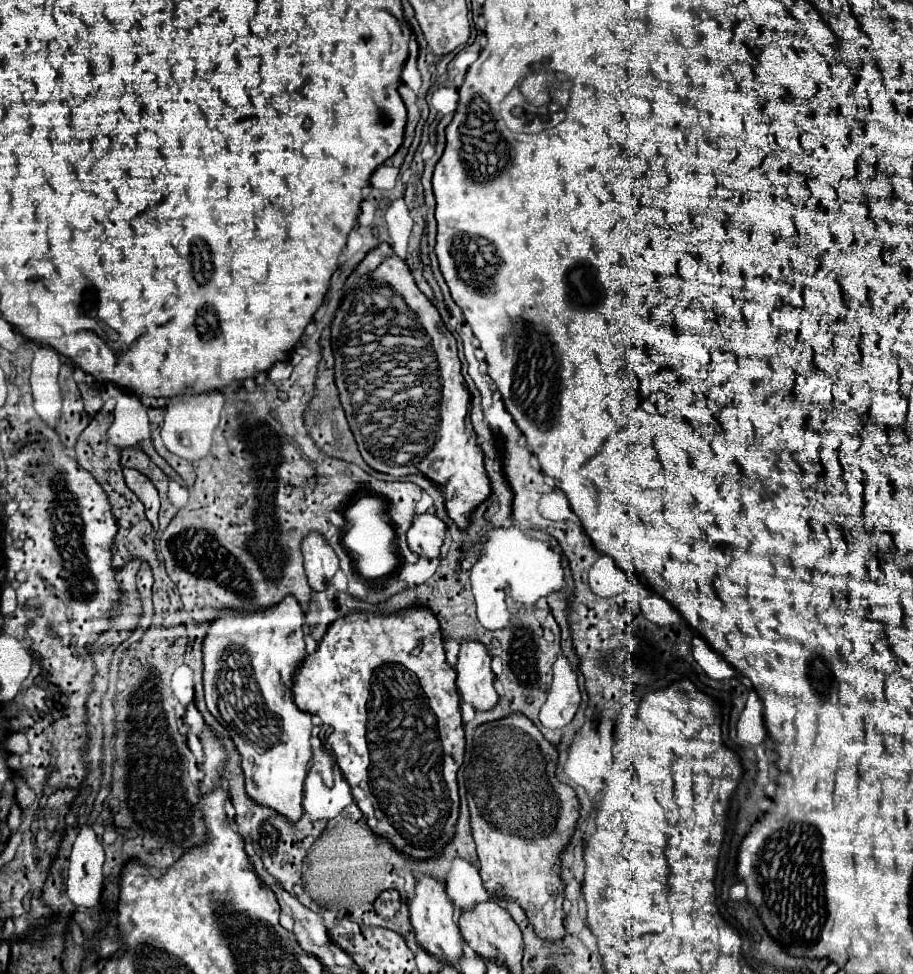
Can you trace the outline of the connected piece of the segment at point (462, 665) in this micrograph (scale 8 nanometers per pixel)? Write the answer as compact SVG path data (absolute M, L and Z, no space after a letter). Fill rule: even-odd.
M463 641L457 663L457 687L467 705L475 711L491 711L499 695L493 687L495 675L491 671L491 657L481 643Z

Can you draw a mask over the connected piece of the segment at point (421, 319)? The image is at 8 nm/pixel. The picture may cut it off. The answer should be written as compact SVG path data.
M381 243L363 259L345 281L343 291L345 297L331 323L335 383L365 463L395 479L423 475L433 481L441 487L447 515L459 529L467 529L473 511L491 495L491 481L483 465L483 449L477 443L477 433L469 419L471 395L461 375L455 337L443 325L435 305L415 285L407 263L387 243Z

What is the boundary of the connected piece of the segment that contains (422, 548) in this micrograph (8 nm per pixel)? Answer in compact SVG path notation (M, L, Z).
M417 515L407 531L409 549L425 559L441 559L445 541L445 523L435 515Z

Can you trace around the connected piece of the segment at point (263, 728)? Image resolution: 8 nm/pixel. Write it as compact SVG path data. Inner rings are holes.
M289 597L287 601L271 607L271 611L243 613L243 611L221 611L219 619L209 625L209 635L203 639L203 661L205 661L205 701L211 715L229 731L235 749L241 755L241 767L245 771L247 795L263 807L273 809L287 821L297 823L303 815L303 787L309 773L311 761L311 715L299 711L293 701L293 679L301 667L305 653L303 639L303 611L299 603Z

